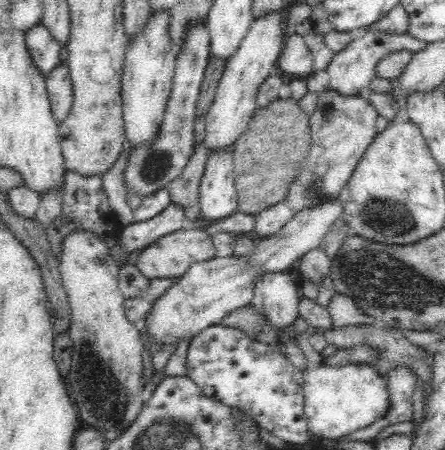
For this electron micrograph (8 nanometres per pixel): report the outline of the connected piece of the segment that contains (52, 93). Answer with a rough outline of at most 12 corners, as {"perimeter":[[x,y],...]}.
{"perimeter":[[67,59],[46,77],[51,109],[58,124],[73,106]]}

